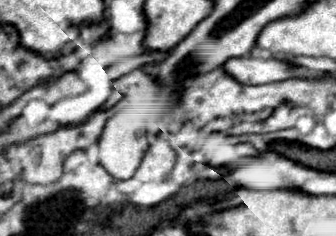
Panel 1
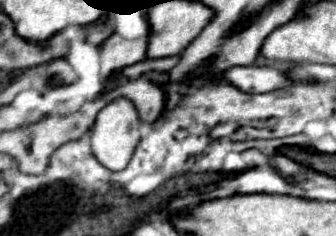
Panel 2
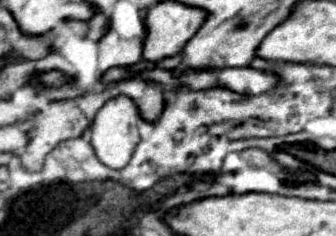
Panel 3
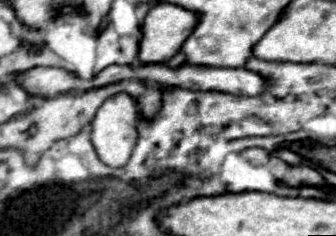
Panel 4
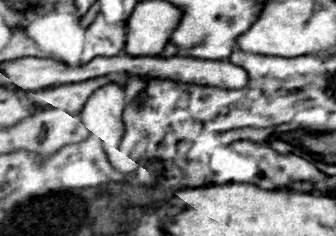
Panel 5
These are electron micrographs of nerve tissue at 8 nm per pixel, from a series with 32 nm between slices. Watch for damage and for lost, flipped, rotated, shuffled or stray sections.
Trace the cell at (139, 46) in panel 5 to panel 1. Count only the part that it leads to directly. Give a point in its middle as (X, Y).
(171, 13)

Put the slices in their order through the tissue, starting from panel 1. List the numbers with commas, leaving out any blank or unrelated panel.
1, 2, 3, 4, 5

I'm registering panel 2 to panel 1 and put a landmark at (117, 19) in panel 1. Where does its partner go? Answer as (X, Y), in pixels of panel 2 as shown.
(125, 26)

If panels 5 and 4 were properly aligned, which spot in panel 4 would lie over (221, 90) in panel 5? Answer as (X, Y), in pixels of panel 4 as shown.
(231, 97)

